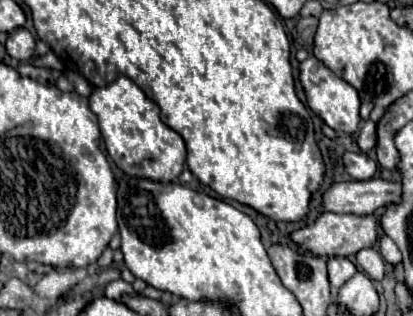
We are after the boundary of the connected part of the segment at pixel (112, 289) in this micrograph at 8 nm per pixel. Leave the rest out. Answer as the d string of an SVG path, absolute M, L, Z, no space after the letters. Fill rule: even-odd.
M113 280L113 282L109 282L109 284L105 286L105 296L107 296L107 298L119 300L119 296L123 296L123 294L135 294L133 286L127 284L127 282L123 282L123 280Z

